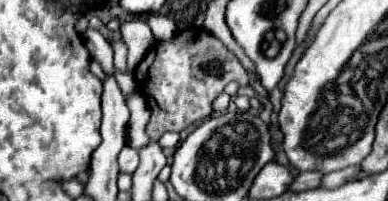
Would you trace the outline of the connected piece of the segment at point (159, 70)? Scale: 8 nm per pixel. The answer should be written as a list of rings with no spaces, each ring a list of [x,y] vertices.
[[[185,29],[171,41],[159,41],[135,69],[135,79],[151,105],[151,121],[147,125],[151,141],[159,141],[165,131],[181,133],[195,121],[211,115],[211,103],[223,93],[227,83],[237,81],[239,87],[249,85],[249,75],[239,59],[203,29]]]

